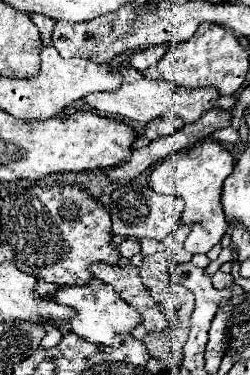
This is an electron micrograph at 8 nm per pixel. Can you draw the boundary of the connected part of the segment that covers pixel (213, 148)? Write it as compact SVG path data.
M198 141L185 152L178 152L154 167L150 173L150 187L156 193L164 195L180 195L186 203L182 211L182 225L190 227L190 233L184 241L186 251L190 253L208 253L220 239L226 235L228 223L222 213L220 195L222 195L222 181L234 169L234 157L216 141Z

